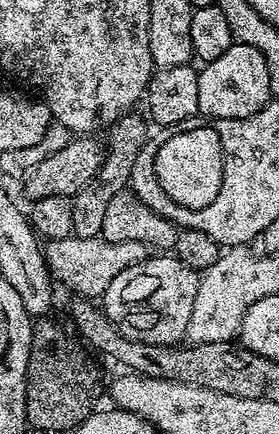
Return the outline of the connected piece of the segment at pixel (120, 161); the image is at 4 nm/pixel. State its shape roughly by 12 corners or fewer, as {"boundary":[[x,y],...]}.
{"boundary":[[145,117],[107,129],[100,175],[72,197],[78,238],[100,235],[150,135]]}

